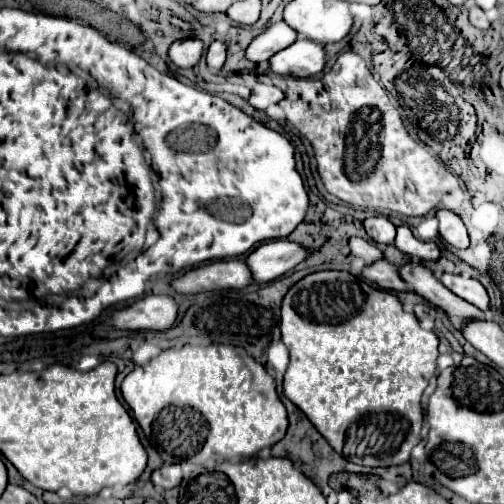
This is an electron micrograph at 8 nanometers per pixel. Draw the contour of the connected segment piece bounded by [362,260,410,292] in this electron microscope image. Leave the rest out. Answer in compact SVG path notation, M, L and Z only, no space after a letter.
M378 260L376 264L366 266L366 268L362 270L362 274L364 274L366 280L370 280L372 284L376 284L378 288L396 290L396 292L400 292L400 290L410 290L410 288L406 286L406 282L402 280L398 268L396 268L394 264L390 264L388 260Z

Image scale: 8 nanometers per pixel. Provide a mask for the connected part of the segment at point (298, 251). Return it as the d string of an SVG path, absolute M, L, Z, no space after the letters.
M274 240L258 246L246 260L258 282L272 282L308 258L310 250L290 240Z

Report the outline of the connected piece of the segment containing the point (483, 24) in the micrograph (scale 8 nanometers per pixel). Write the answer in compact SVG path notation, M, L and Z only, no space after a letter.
M472 6L472 8L470 8L470 22L472 22L476 28L480 28L480 30L486 30L486 28L490 26L484 10L478 8L478 6Z

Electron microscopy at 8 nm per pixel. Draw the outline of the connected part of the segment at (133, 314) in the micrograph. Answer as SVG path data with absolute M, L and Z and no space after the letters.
M144 296L132 306L114 310L110 324L118 330L168 330L178 316L172 296Z

